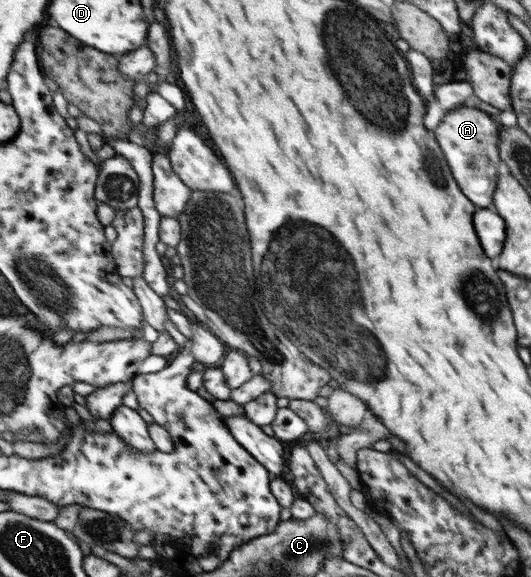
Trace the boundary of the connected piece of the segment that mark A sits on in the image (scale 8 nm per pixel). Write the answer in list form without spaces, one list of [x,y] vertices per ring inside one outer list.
[[[466,105],[447,111],[434,129],[438,146],[441,147],[442,154],[446,154],[446,162],[450,162],[450,170],[454,170],[454,178],[458,178],[458,186],[462,186],[462,194],[466,194],[466,198],[470,198],[470,202],[474,202],[474,206],[478,208],[492,207],[493,194],[497,189],[497,177],[507,172],[497,152],[500,132],[501,126],[497,117]]]

